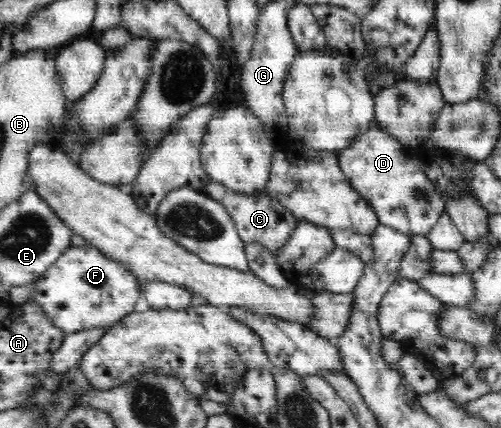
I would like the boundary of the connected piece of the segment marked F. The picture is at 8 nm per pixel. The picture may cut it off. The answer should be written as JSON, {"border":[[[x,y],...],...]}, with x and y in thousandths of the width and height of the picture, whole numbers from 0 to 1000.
{"border":[[[174,570],[172,577],[142,575],[126,589],[68,664],[58,701],[76,710],[78,727],[100,748],[100,757],[130,780],[146,780],[228,762],[269,729],[279,692],[273,647],[257,624]]]}

